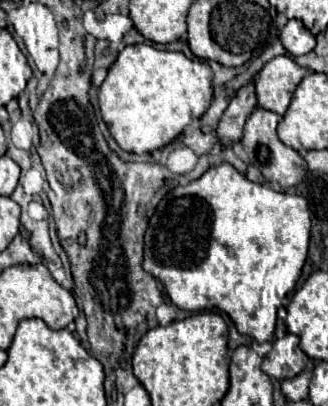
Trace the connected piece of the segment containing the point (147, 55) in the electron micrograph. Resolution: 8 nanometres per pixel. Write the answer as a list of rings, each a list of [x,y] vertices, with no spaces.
[[[149,44],[125,46],[99,86],[103,120],[123,150],[133,154],[155,152],[205,114],[213,98],[211,80],[213,70],[205,60],[191,60],[183,52],[157,50]]]

